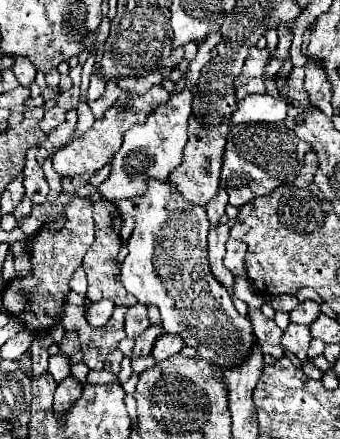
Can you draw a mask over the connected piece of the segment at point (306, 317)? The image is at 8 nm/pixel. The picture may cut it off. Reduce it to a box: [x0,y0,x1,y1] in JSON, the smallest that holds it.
[289,300,321,324]

